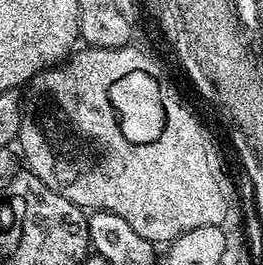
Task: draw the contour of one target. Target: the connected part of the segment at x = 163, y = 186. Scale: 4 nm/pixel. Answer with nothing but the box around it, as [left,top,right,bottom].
[16,45,230,245]

